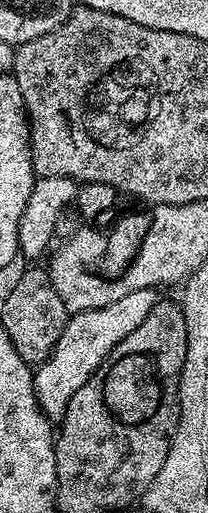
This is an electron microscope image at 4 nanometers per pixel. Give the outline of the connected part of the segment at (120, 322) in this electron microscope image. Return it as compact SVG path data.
M155 288L130 291L130 295L122 295L122 299L115 303L106 303L106 307L69 316L54 351L34 373L36 398L40 410L49 419L56 423L64 420L66 407L74 391L78 391L78 387L82 387L82 383L86 383L86 379L94 375L94 371L110 355L110 351L114 351L114 347L118 347L118 343L122 343L122 339L126 339L130 331L136 330L144 322L146 315L150 315L150 311L154 311L158 300L156 293Z

